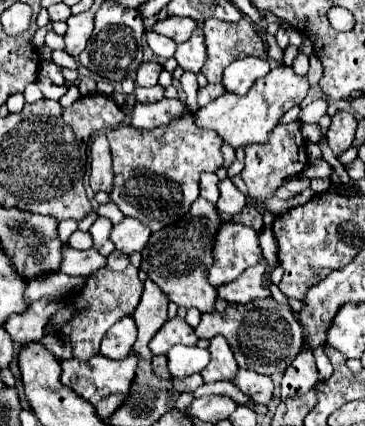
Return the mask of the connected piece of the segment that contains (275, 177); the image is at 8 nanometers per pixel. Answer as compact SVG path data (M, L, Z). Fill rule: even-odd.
M296 120L290 124L278 124L266 144L246 146L246 160L240 176L248 186L248 196L262 202L266 198L272 198L274 192L284 184L284 180L300 174L306 166L308 166L308 154L306 154L306 142L302 136L302 122Z

